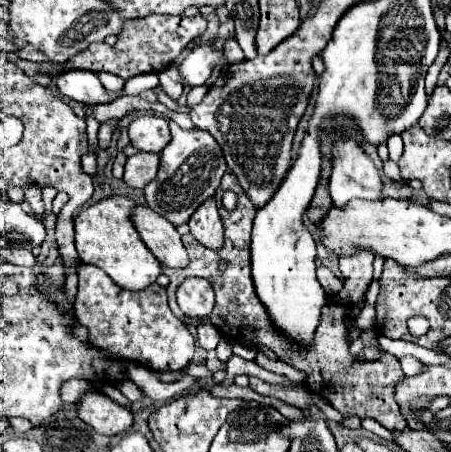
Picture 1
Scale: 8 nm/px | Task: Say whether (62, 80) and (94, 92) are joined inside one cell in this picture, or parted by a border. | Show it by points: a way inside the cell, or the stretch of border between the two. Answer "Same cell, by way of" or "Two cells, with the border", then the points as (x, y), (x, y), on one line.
Same cell, by way of (62, 82), (71, 87)

